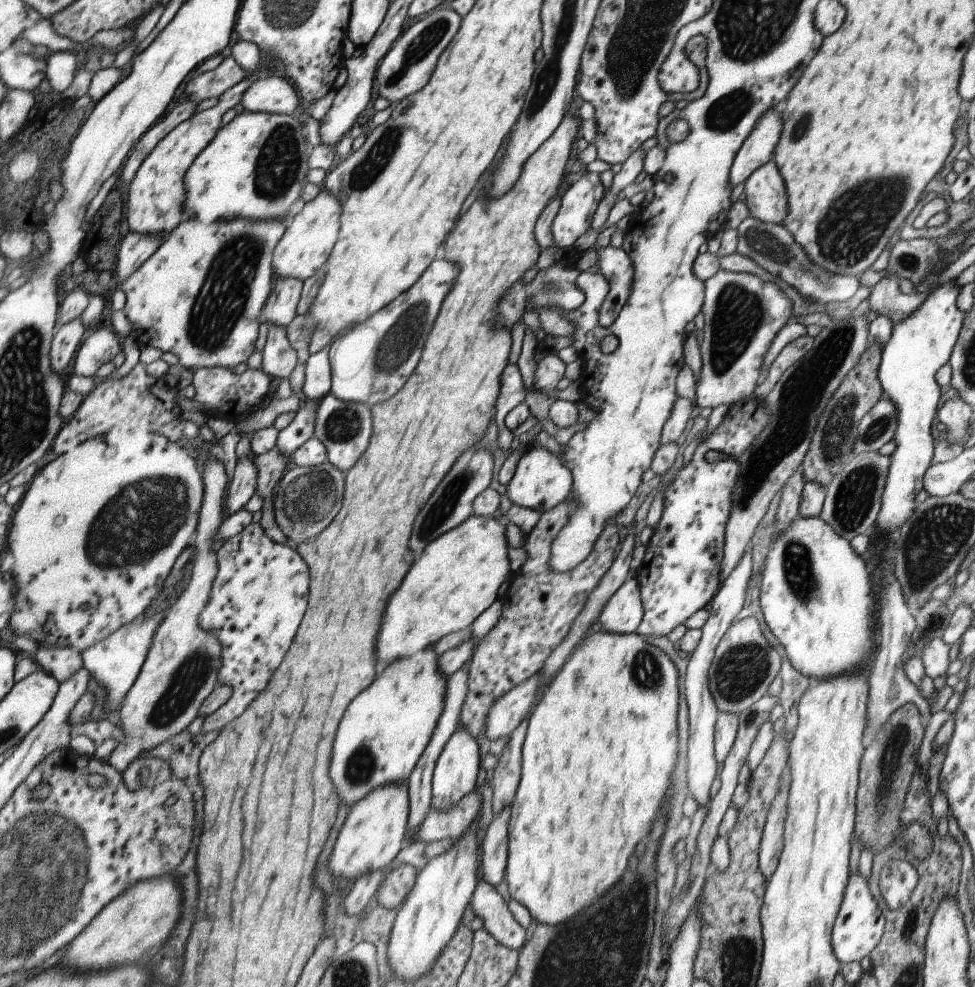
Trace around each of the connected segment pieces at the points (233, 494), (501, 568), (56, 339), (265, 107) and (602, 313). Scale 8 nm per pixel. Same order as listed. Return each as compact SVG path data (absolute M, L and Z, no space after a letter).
M243 456L236 460L233 471L233 478L228 483L226 488L226 494L224 495L224 510L226 516L237 513L239 510L243 510L243 506L247 503L247 500L251 498L251 495L255 492L257 470L253 466L253 462Z
M471 514L461 524L429 542L387 600L375 640L377 660L391 664L393 660L434 645L451 632L470 626L497 599L501 584L512 579L508 548L505 526L493 515L483 518Z
M77 316L55 329L49 349L49 364L55 374L61 376L67 371L73 352L81 344L81 336L85 332L84 322L82 316Z
M269 76L249 84L241 96L238 109L291 115L299 103L295 86L287 78Z
M601 248L597 250L597 266L599 266L599 273L606 278L609 284L608 293L605 295L601 308L598 312L598 322L602 327L608 327L613 324L617 312L627 302L627 290L631 284L631 258L622 248Z

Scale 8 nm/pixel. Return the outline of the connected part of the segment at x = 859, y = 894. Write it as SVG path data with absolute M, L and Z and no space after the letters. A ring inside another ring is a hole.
M851 872L843 890L839 912L835 917L831 931L833 956L841 964L858 962L875 948L884 931L884 916L867 889L867 881L858 872Z

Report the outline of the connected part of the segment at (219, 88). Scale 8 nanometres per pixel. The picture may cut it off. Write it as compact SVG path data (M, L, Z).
M229 55L213 70L185 81L181 88L190 101L200 102L213 96L218 97L227 88L235 86L245 75L246 72Z

